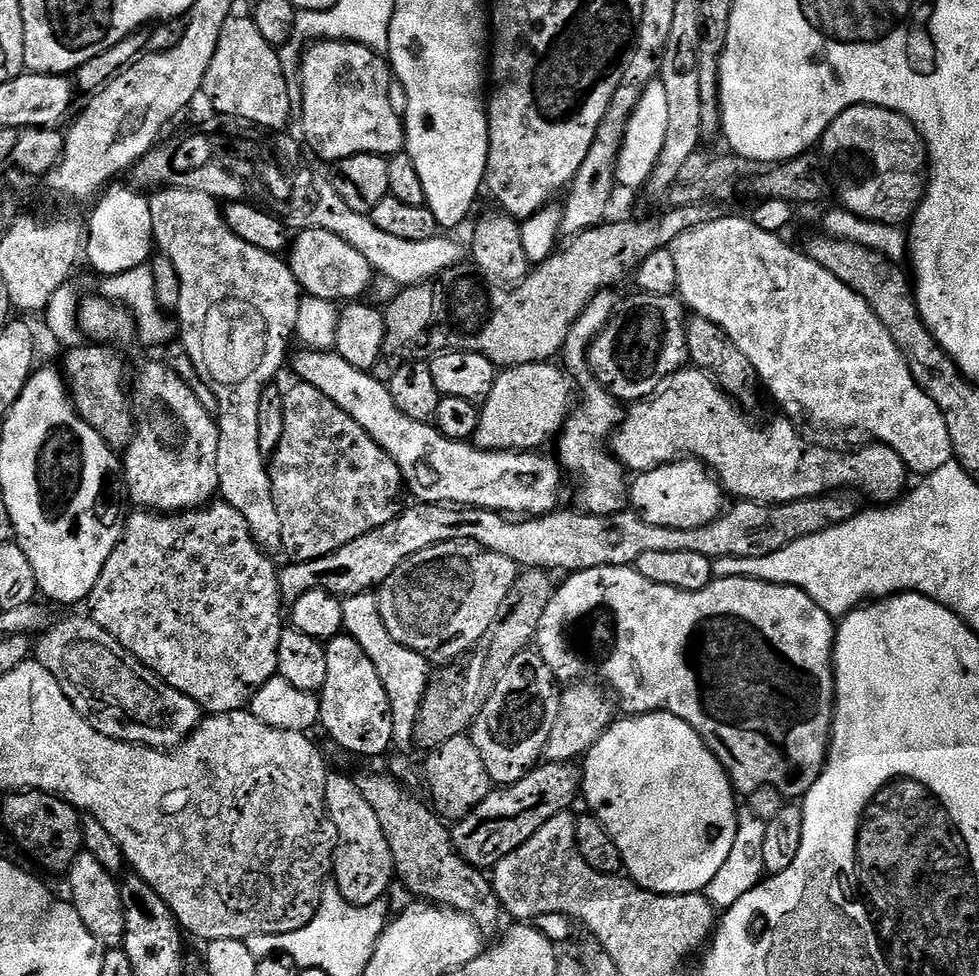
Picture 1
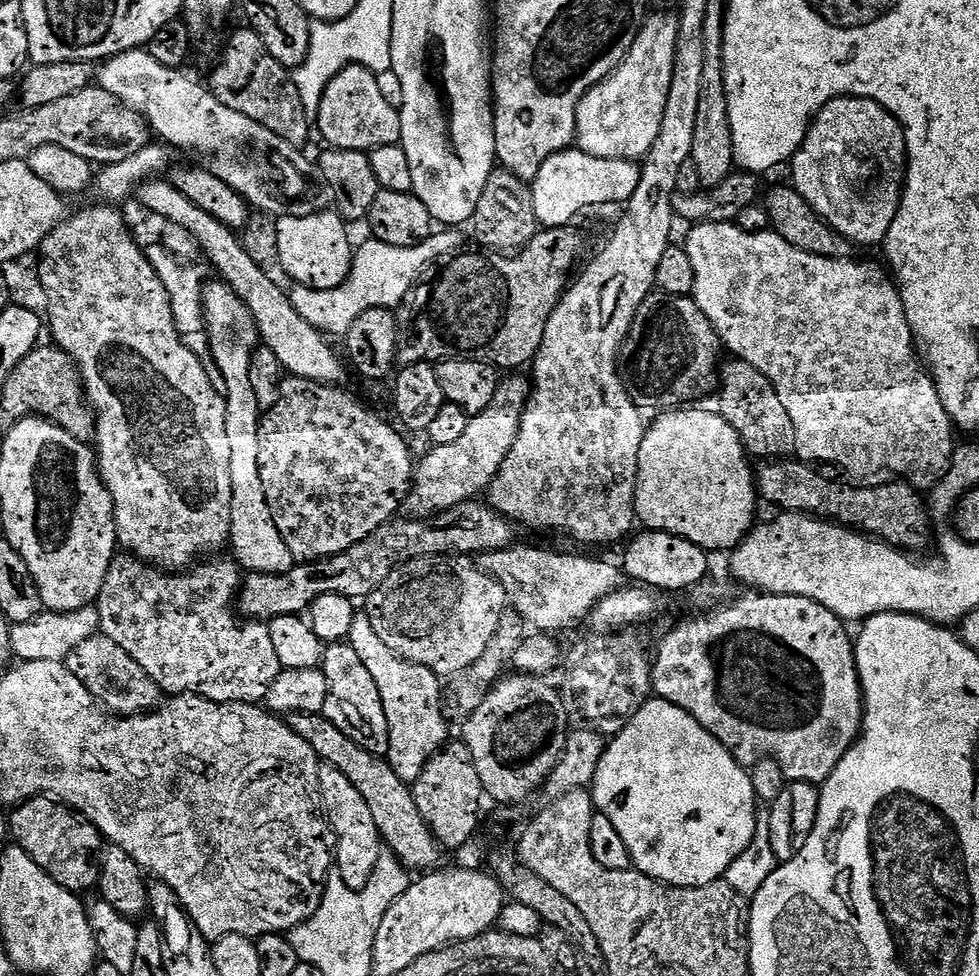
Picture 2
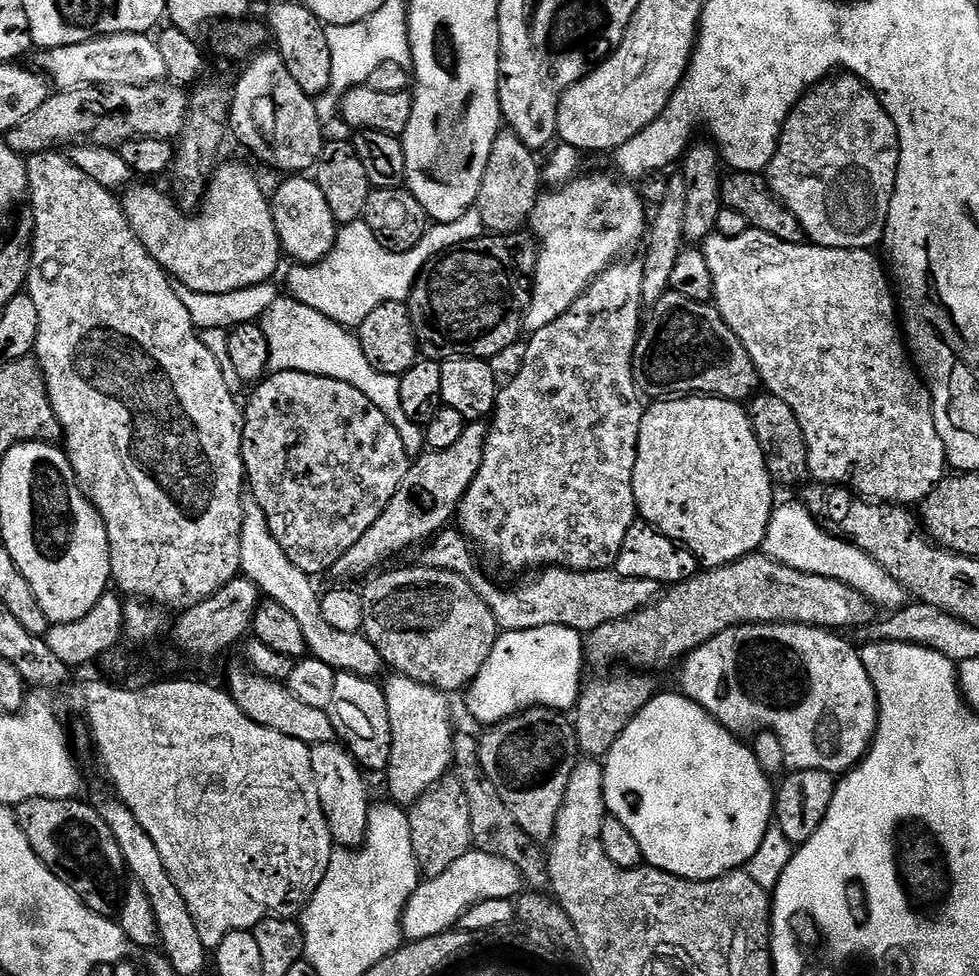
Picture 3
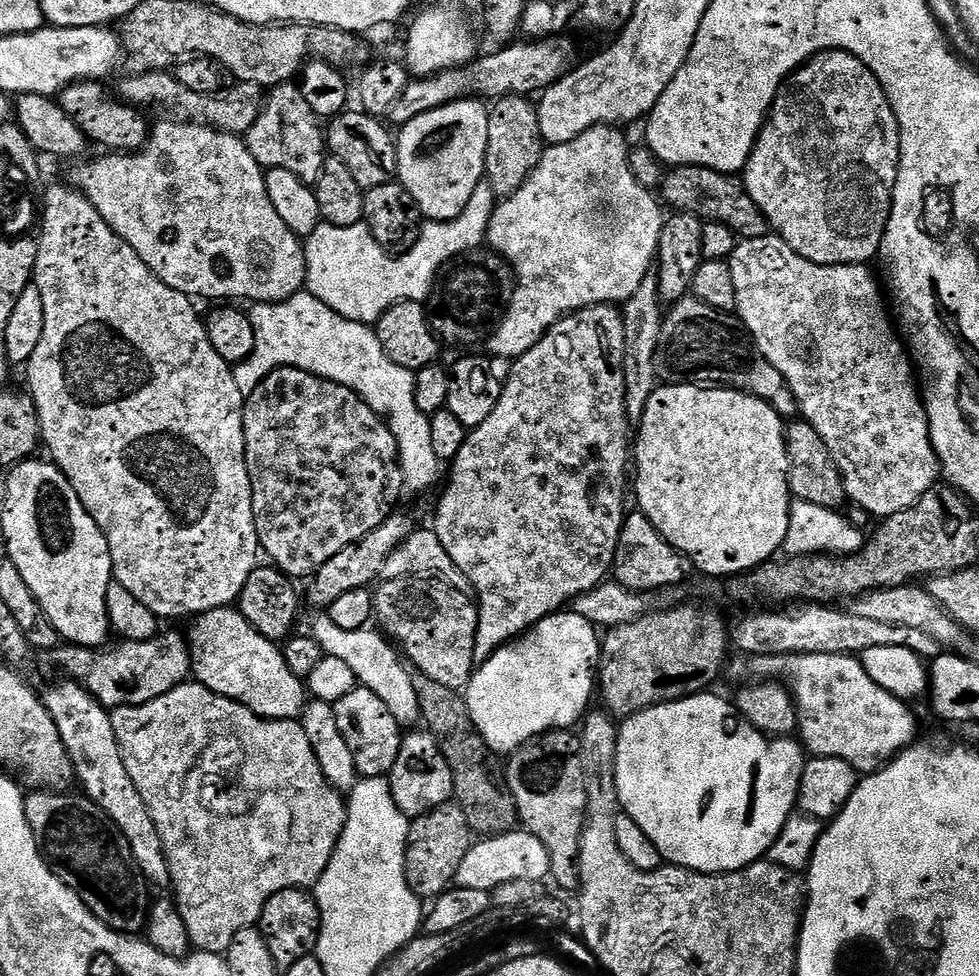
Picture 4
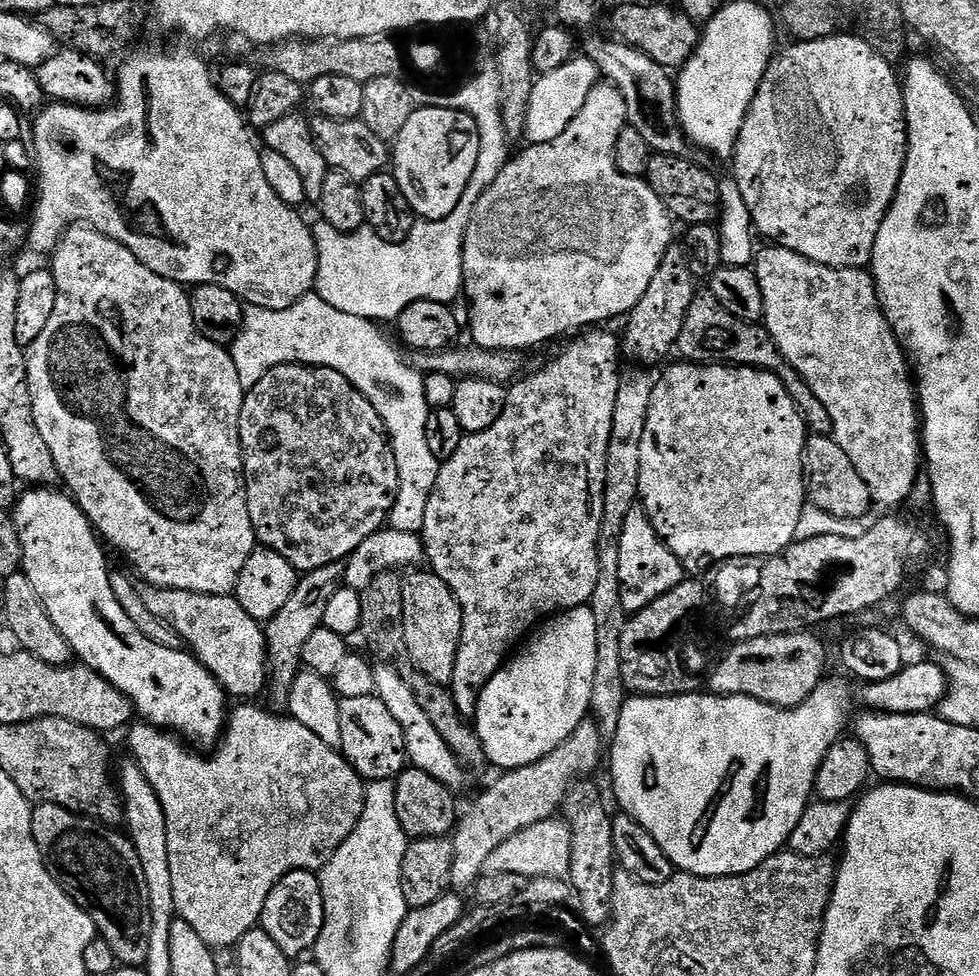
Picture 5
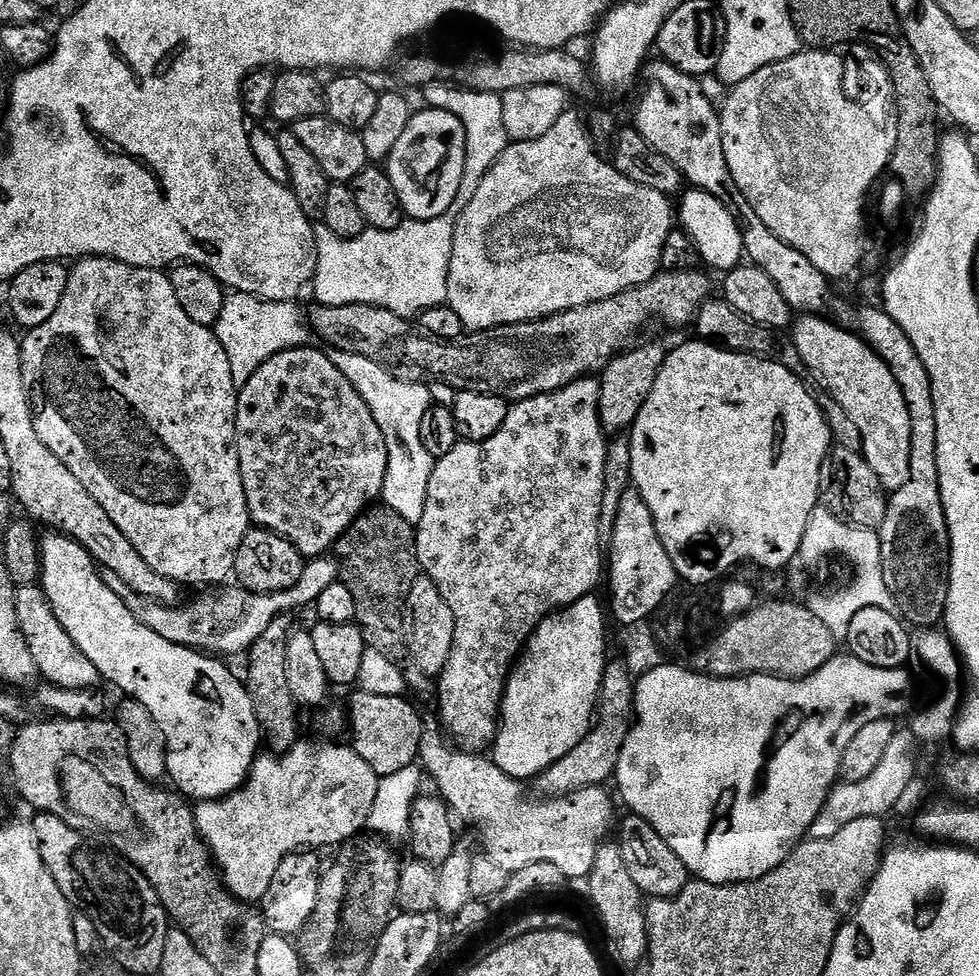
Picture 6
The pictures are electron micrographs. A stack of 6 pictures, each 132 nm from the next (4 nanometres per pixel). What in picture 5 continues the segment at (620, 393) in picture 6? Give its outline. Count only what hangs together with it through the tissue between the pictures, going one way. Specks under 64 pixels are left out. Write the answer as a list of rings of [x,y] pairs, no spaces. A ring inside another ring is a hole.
[[[673,246],[666,250],[662,262],[658,262],[658,270],[650,282],[646,294],[638,298],[638,306],[634,306],[626,317],[628,325],[622,332],[622,352],[632,362],[644,366],[653,366],[663,356],[673,355],[678,334],[682,332],[682,322],[686,322],[686,310],[690,310],[690,302],[698,295],[697,281],[690,270],[690,262],[686,262],[683,247]]]

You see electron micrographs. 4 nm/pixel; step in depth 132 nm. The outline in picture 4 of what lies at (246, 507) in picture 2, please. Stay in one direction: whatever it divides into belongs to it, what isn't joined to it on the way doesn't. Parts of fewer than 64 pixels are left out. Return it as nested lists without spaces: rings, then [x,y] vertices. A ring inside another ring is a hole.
[[[316,614],[310,628],[311,636],[316,639],[318,646],[322,646],[325,656],[333,656],[346,662],[346,666],[350,666],[350,670],[354,672],[357,685],[378,694],[378,698],[382,698],[382,702],[386,705],[386,710],[394,714],[400,725],[419,725],[420,707],[418,694],[414,694],[412,672],[406,667],[401,653],[390,643],[389,637],[379,631],[376,631],[377,633],[372,631],[371,627],[338,630],[338,626],[334,626],[334,622],[326,614]]]

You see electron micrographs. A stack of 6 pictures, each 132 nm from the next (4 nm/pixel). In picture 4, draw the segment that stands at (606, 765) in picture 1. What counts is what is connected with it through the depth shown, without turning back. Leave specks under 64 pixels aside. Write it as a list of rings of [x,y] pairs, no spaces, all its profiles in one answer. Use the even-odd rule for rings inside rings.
[[[705,690],[698,693],[697,696],[687,696],[681,700],[675,700],[669,704],[659,704],[653,708],[647,708],[642,710],[638,714],[627,717],[619,725],[618,728],[618,750],[616,751],[616,789],[618,790],[618,798],[620,799],[620,807],[623,815],[634,818],[634,822],[638,822],[638,826],[642,826],[642,831],[645,832],[646,838],[650,838],[650,842],[654,842],[654,846],[658,848],[658,854],[661,861],[667,862],[669,865],[677,868],[688,868],[692,872],[737,872],[742,870],[746,866],[756,863],[758,860],[763,860],[768,855],[770,846],[774,846],[774,838],[778,838],[778,834],[782,834],[782,826],[786,826],[786,822],[794,814],[796,808],[796,794],[798,792],[798,786],[800,785],[800,779],[802,778],[802,770],[804,769],[804,762],[806,759],[806,753],[799,743],[792,738],[769,738],[764,735],[763,732],[759,732],[750,722],[746,722],[743,716],[736,710],[735,703],[723,700],[720,696],[711,696],[711,691]]]

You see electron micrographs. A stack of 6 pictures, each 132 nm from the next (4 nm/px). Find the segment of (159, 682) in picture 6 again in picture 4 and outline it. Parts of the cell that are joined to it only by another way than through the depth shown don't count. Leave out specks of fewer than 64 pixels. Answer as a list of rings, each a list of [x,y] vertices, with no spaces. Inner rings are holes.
[[[29,458],[8,472],[6,506],[2,510],[8,560],[18,566],[30,594],[42,606],[61,641],[99,648],[109,643],[106,594],[114,582],[110,546],[94,518],[82,506],[74,486],[47,459]]]

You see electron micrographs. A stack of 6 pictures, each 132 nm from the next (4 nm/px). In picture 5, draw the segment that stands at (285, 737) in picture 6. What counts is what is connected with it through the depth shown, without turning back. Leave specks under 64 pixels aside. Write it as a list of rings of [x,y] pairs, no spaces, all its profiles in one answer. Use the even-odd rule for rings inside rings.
[[[327,564],[318,570],[305,573],[297,581],[294,594],[290,596],[289,601],[278,610],[278,614],[274,618],[263,625],[270,677],[266,685],[266,696],[272,699],[271,707],[273,709],[287,709],[294,678],[302,670],[304,662],[302,650],[305,648],[310,634],[314,634],[314,630],[323,627],[326,605],[330,603],[330,597],[336,593],[341,584],[342,568],[340,564]]]

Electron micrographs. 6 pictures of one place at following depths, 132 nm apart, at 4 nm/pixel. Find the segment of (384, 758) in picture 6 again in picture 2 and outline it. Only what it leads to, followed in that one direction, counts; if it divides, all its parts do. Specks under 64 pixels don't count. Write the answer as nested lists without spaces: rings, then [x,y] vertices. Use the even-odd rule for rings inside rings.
[[[346,642],[329,644],[324,650],[322,671],[326,678],[328,693],[326,706],[322,715],[334,722],[334,726],[346,738],[358,742],[362,750],[370,750],[370,754],[387,757],[388,755],[388,723],[386,710],[382,710],[382,698],[378,695],[378,686],[366,666],[358,659],[358,653]]]

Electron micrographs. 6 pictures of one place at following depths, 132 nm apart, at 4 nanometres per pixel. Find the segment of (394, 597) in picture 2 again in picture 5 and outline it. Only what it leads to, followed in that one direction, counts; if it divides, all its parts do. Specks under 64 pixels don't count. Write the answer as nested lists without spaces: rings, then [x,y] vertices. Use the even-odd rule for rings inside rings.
[[[412,570],[403,577],[402,614],[406,630],[408,658],[426,678],[445,686],[454,678],[454,658],[462,638],[462,610],[450,586],[430,570]]]

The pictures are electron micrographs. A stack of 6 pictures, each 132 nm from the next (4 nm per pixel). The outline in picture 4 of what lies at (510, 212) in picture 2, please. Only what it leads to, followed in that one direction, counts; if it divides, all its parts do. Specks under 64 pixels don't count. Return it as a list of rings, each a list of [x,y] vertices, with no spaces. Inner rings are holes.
[[[527,95],[502,96],[496,105],[488,108],[488,133],[486,134],[486,183],[495,190],[497,197],[514,194],[530,178],[538,166],[546,147],[536,113],[537,105]]]

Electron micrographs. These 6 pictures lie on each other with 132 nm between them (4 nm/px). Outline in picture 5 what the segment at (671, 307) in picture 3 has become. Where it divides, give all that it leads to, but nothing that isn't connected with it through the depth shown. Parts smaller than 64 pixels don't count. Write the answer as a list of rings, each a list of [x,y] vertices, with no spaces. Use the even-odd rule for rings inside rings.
[[[701,291],[694,298],[694,302],[690,302],[690,310],[686,310],[686,322],[682,322],[682,332],[678,334],[675,351],[681,352],[684,355],[681,357],[693,364],[705,363],[704,355],[709,352],[712,355],[709,357],[713,361],[722,364],[742,368],[764,368],[767,372],[774,373],[786,386],[790,398],[794,398],[802,418],[808,426],[809,433],[818,436],[832,436],[832,423],[826,406],[822,406],[822,402],[818,402],[814,390],[810,390],[810,386],[806,386],[806,382],[800,377],[798,370],[794,370],[794,366],[790,366],[790,362],[786,362],[786,358],[778,350],[774,338],[770,338],[768,329],[764,327],[763,323],[751,324],[742,318],[734,318],[734,314],[730,314],[730,310],[722,310],[718,298],[714,298],[711,292]]]

